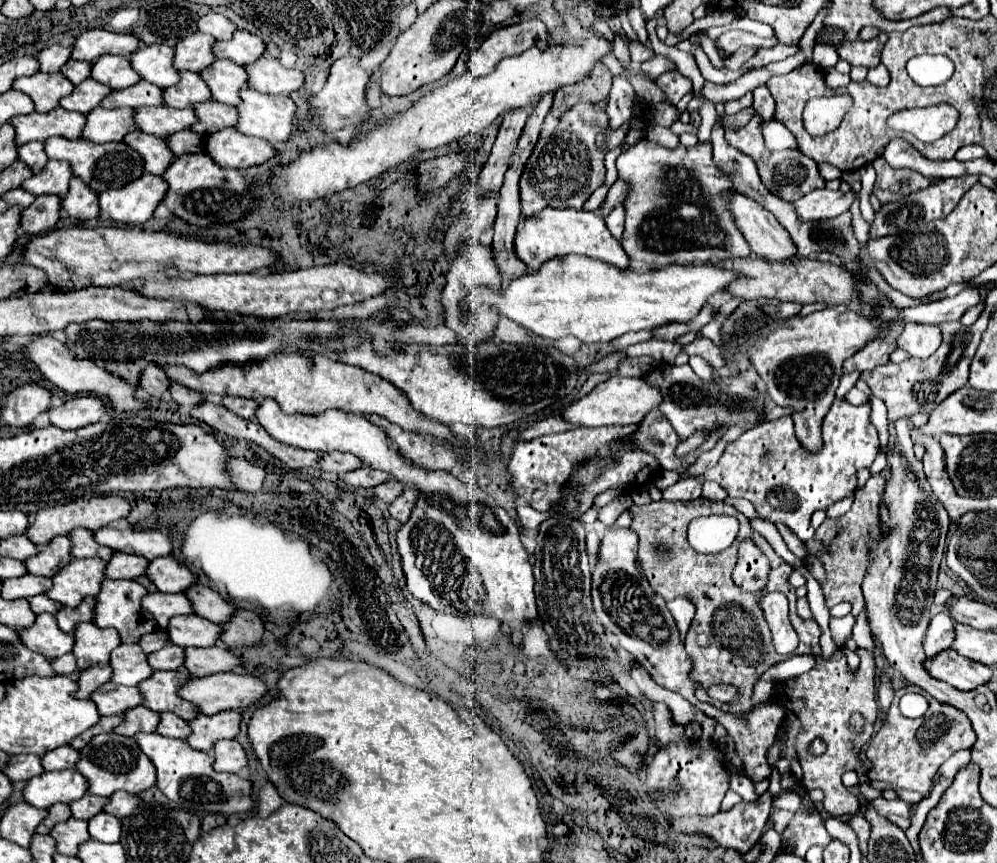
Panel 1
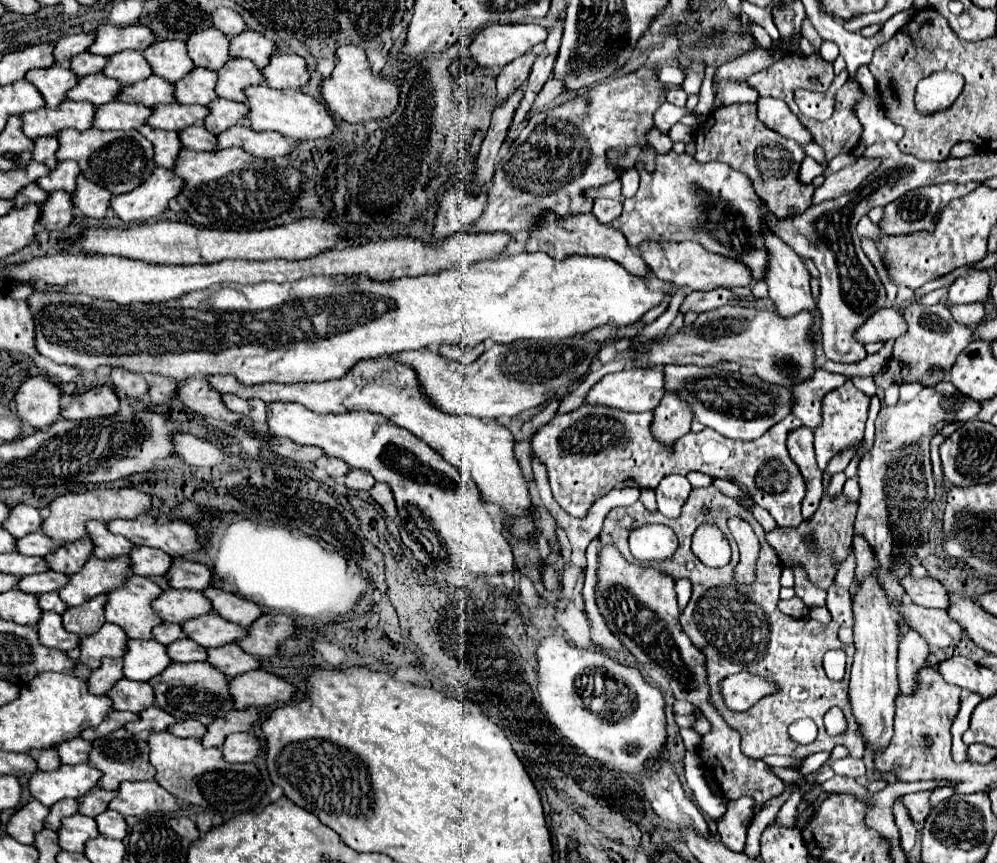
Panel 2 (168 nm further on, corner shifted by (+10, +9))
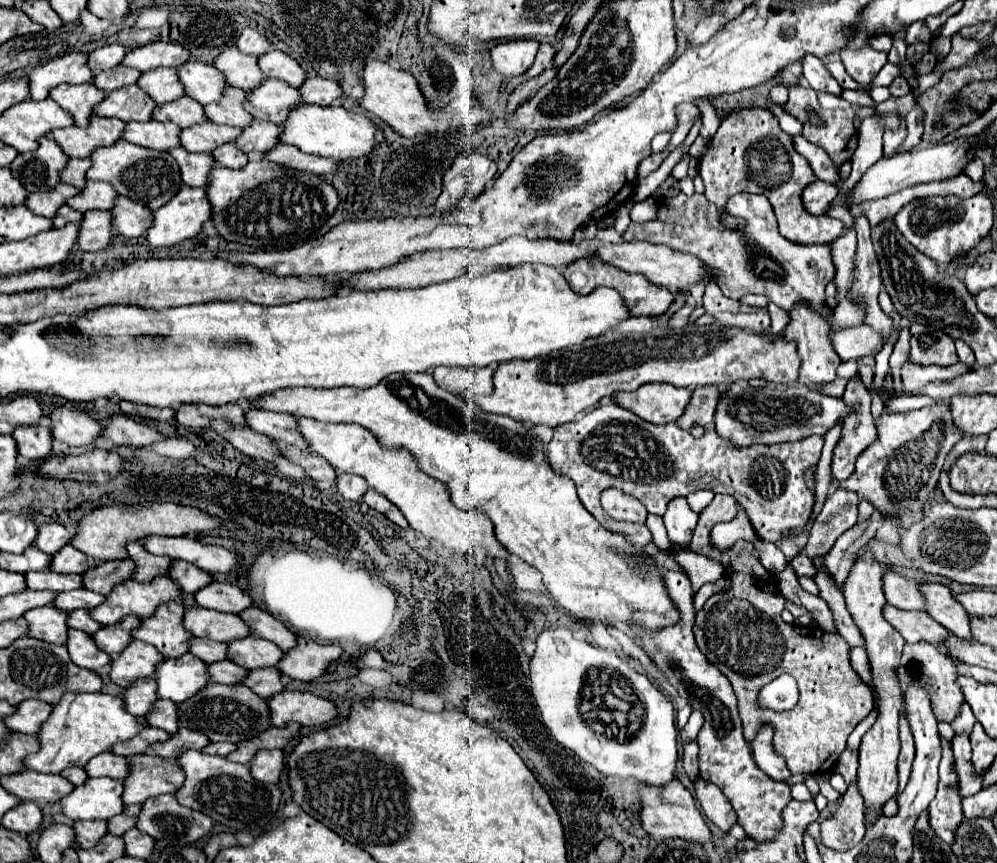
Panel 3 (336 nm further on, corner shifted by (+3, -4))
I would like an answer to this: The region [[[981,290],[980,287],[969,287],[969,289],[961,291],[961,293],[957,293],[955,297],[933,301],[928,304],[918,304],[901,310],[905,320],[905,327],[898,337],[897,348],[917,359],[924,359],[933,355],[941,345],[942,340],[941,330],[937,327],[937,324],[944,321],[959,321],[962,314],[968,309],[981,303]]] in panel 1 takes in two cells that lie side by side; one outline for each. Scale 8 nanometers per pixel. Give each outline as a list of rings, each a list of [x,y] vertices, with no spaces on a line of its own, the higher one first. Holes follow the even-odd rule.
[[[969,287],[955,297],[910,306],[901,313],[905,322],[914,324],[937,325],[944,321],[959,321],[968,309],[981,303],[981,290],[980,287]]]
[[[905,322],[905,327],[897,340],[897,348],[909,356],[924,359],[933,355],[941,345],[941,330],[937,325],[914,324]]]

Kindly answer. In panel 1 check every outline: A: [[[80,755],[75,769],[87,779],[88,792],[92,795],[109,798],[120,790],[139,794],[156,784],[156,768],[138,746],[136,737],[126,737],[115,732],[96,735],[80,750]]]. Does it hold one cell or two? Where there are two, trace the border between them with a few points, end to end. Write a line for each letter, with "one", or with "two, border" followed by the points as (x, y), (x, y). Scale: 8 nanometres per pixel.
A: one

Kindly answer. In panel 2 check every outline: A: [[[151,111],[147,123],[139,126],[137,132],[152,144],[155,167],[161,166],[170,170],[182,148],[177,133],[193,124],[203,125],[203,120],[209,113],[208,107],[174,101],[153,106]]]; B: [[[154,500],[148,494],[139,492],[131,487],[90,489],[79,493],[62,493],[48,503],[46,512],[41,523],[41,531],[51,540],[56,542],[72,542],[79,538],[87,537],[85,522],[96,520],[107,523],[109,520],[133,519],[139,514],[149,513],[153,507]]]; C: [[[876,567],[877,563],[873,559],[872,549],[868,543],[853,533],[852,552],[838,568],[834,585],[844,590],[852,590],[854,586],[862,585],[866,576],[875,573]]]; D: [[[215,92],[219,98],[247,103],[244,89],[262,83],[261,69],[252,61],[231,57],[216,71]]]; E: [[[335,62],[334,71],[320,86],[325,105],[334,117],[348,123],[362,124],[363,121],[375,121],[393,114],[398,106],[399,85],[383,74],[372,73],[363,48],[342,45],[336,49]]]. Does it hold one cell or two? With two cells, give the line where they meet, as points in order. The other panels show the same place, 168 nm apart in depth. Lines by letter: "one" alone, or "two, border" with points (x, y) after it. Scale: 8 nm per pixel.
A: two, border (146, 124), (165, 130), (173, 130), (176, 133)
B: one
C: two, border (853, 548), (855, 565), (852, 579), (854, 585)
D: one
E: one

